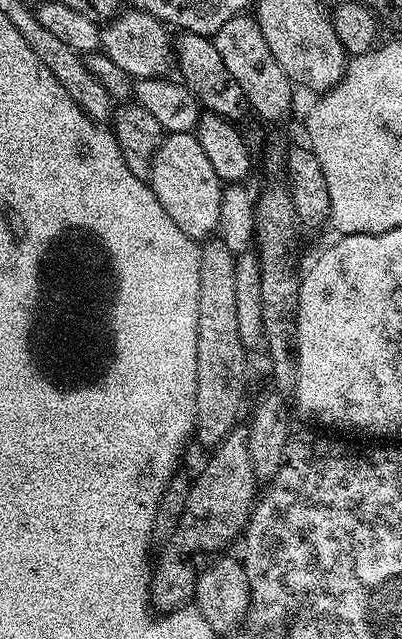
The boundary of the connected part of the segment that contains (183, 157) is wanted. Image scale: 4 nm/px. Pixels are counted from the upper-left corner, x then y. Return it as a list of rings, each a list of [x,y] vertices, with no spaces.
[[[170,132],[165,135],[154,154],[150,187],[158,198],[160,210],[193,242],[203,241],[217,231],[222,182],[218,174],[214,174],[214,166],[210,166],[192,132]]]

